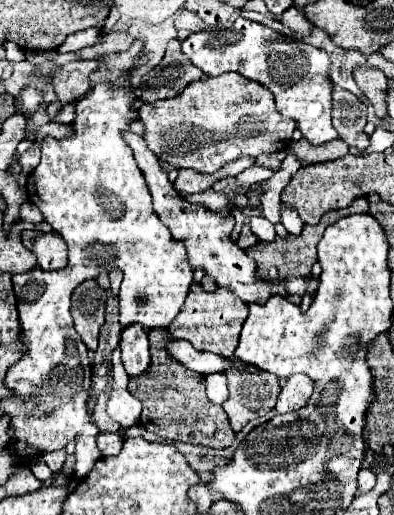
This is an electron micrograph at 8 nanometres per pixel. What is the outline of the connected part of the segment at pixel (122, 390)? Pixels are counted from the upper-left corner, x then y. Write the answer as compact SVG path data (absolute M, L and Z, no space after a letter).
M119 345L112 354L112 394L108 400L108 414L120 422L124 428L128 426L136 426L140 412L142 412L142 404L128 392L128 374L124 370L121 362L121 354Z

